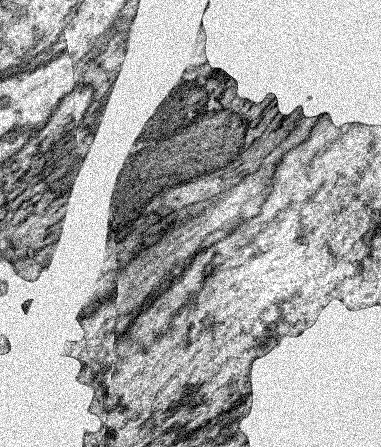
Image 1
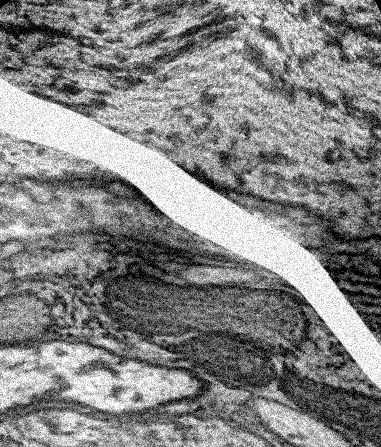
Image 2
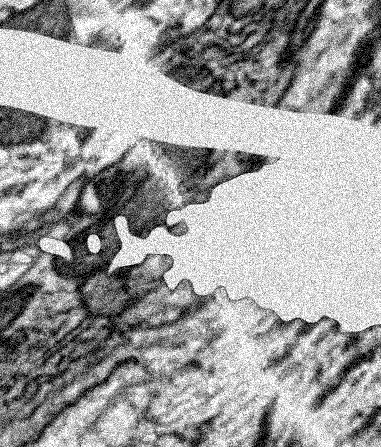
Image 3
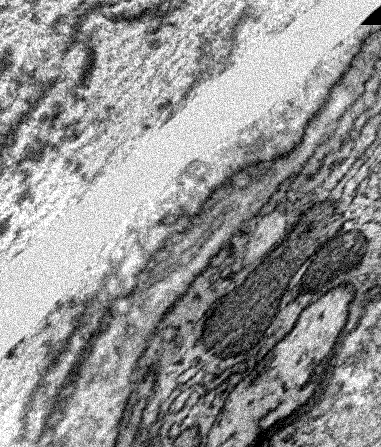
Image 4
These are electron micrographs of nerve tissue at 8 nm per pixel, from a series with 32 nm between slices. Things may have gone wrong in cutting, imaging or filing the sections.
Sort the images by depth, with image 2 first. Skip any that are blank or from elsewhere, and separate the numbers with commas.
2, 1, 3, 4

